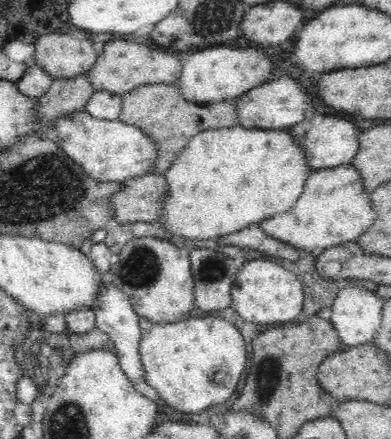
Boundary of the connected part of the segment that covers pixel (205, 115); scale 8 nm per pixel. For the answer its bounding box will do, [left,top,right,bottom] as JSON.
[119,83,236,175]

